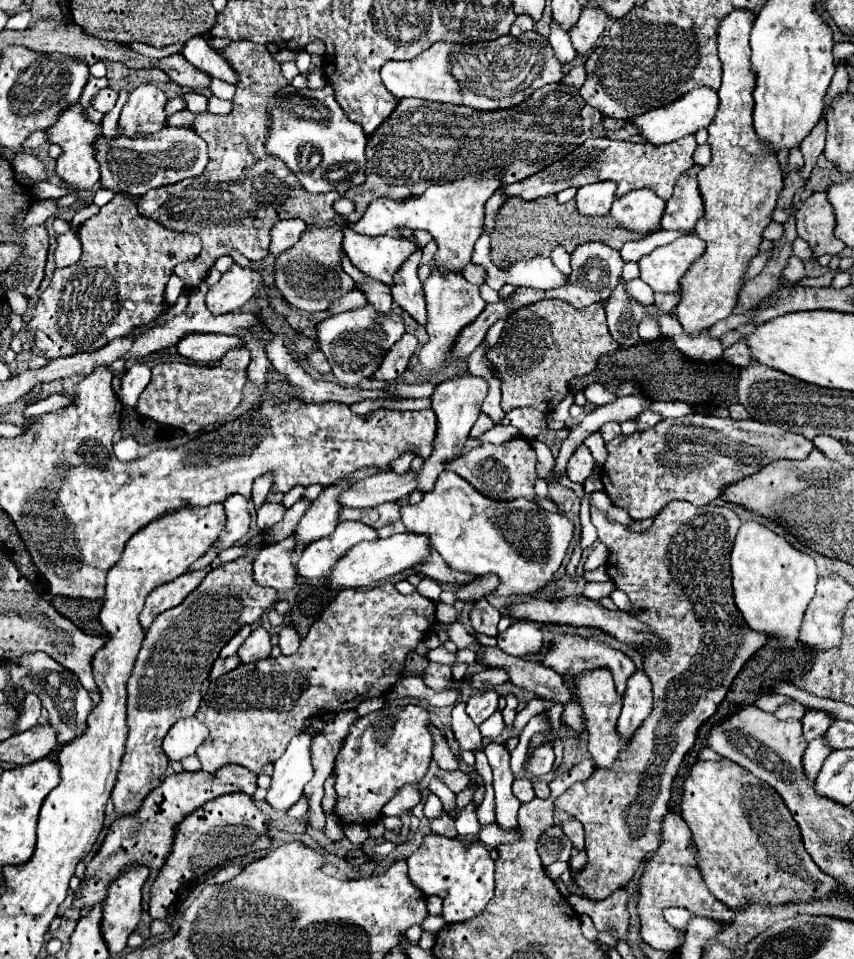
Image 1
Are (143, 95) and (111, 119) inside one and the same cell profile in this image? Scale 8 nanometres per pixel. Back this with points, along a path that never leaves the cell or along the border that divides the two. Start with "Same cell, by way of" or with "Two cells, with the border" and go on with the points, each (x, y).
Two cells, with the border (119, 136), (119, 132), (117, 129), (118, 120), (121, 111), (123, 110), (125, 103), (127, 102), (129, 93)

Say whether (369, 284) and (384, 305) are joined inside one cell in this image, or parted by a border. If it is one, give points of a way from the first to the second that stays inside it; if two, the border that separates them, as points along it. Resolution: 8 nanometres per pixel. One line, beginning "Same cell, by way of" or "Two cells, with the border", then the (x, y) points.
Same cell, by way of (379, 295)

